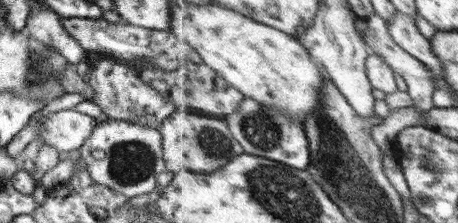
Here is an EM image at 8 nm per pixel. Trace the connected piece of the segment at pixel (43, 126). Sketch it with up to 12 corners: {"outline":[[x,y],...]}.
{"outline":[[75,108],[40,120],[38,137],[61,154],[84,145],[97,118]]}

